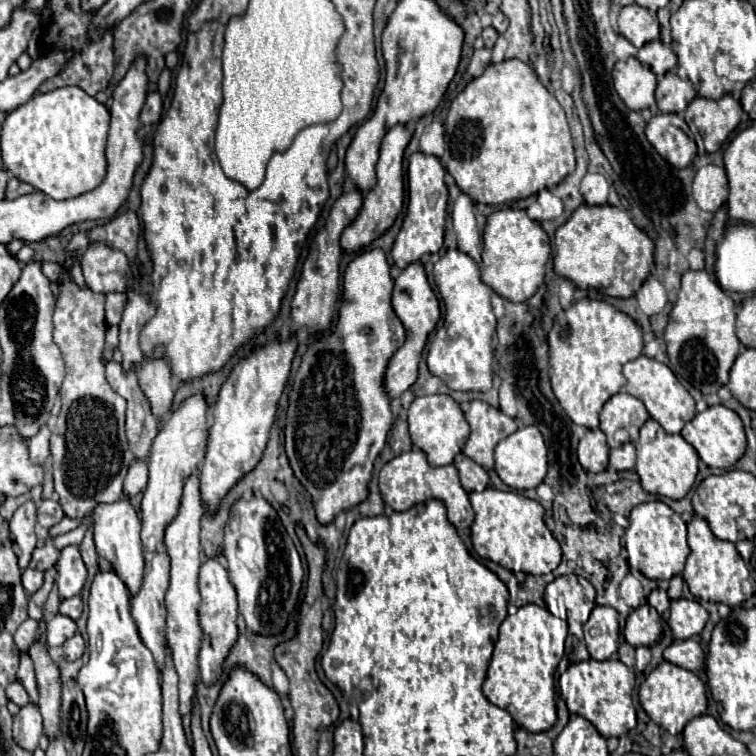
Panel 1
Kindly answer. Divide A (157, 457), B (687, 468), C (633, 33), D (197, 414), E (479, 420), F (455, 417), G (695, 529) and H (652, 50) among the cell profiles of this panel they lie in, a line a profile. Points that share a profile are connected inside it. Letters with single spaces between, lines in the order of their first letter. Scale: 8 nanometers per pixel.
A D
B
C
E
F
G
H

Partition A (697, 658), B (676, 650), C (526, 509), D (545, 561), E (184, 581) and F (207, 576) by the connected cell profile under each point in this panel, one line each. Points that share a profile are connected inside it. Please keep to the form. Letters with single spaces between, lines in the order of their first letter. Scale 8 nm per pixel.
A B
C D
E
F

